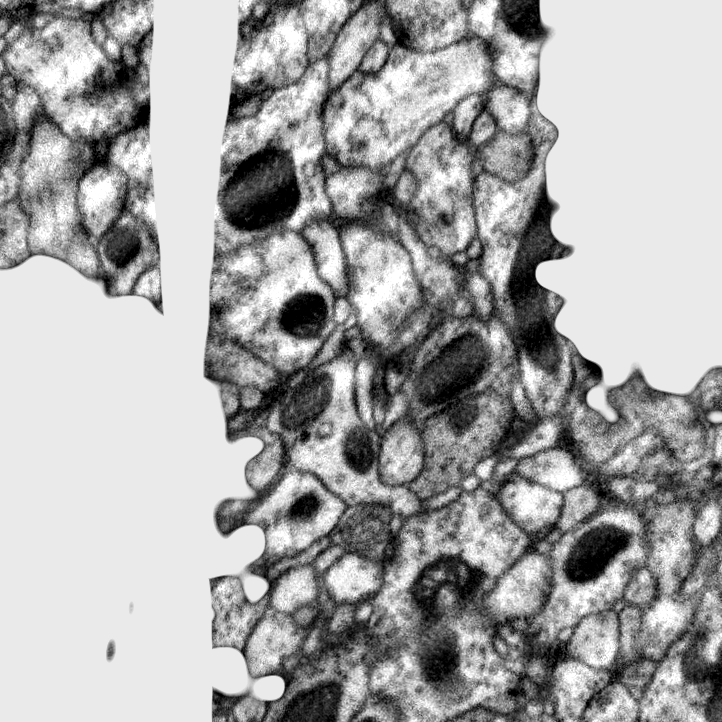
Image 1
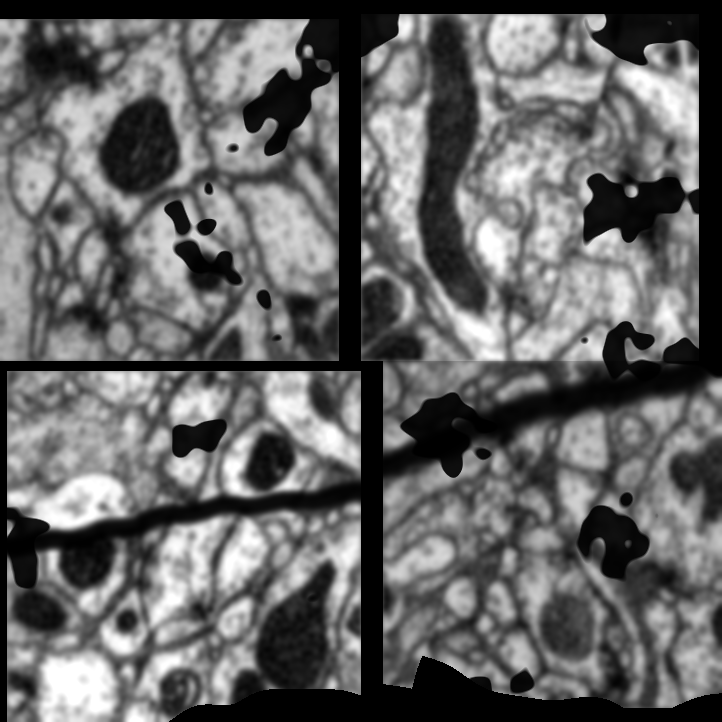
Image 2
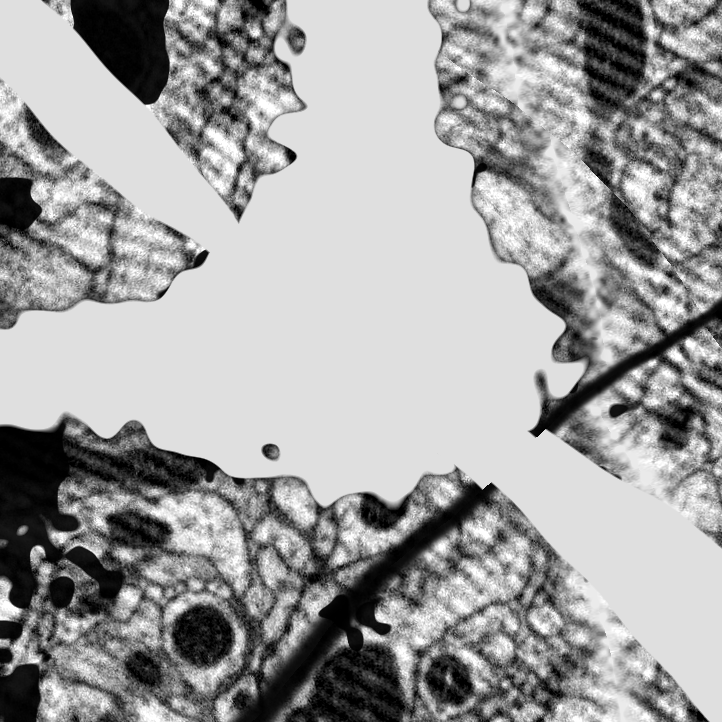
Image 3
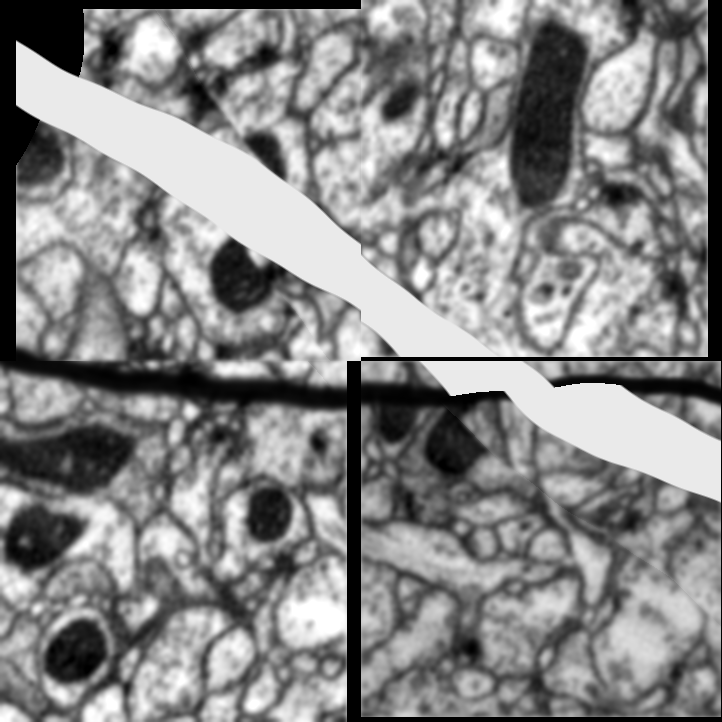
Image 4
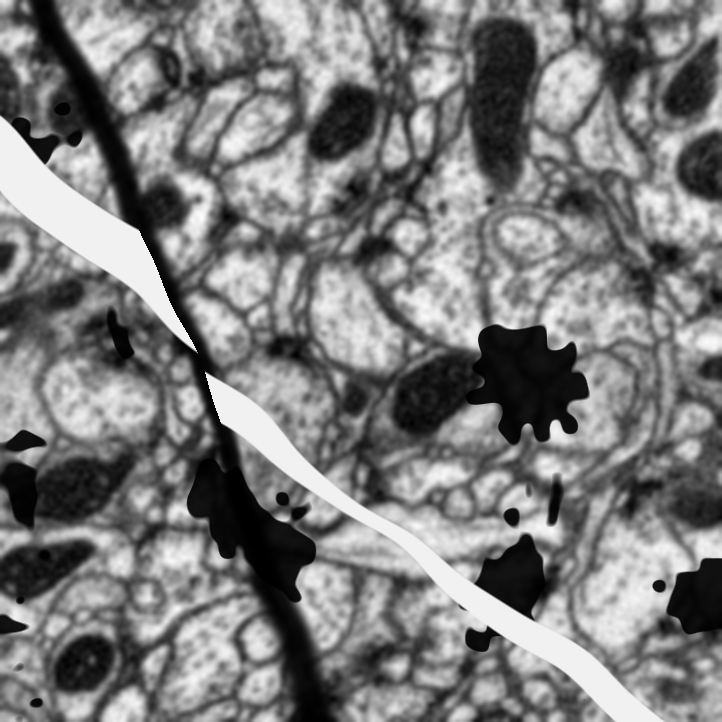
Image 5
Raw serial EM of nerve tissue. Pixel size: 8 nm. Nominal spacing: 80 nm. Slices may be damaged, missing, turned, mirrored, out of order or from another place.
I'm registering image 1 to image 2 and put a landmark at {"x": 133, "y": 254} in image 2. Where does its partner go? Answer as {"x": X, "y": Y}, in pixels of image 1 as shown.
{"x": 232, "y": 292}

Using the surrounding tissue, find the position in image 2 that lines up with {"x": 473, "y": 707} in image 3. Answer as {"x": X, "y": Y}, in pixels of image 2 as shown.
{"x": 409, "y": 618}

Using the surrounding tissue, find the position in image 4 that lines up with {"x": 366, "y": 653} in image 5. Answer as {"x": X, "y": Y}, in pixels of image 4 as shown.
{"x": 413, "y": 656}

